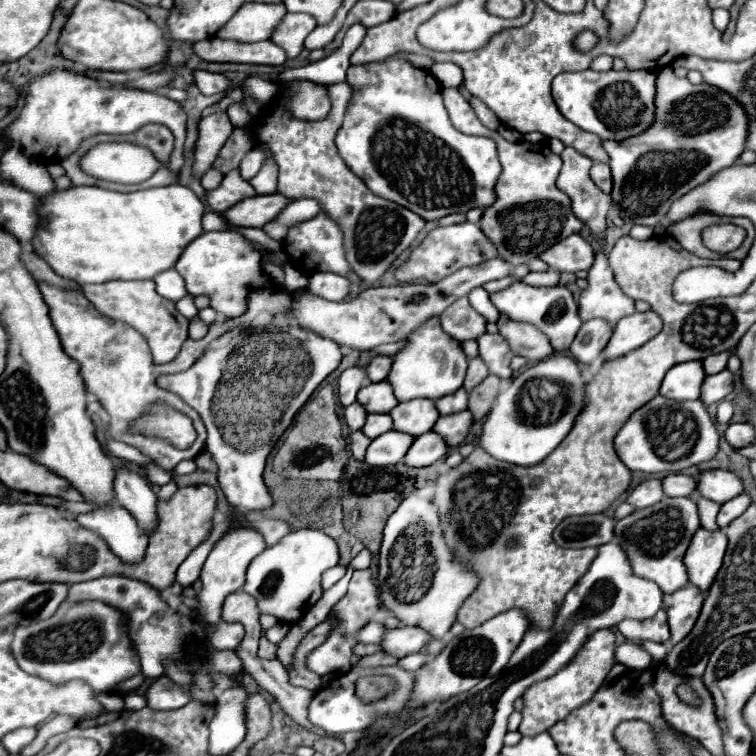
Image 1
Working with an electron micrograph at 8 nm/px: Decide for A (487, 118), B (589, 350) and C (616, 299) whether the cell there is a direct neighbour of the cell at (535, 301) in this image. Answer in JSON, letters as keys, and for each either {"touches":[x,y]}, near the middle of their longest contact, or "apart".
{"A":"apart","B":{"touches":[573,337]},"C":{"touches":[578,313]}}

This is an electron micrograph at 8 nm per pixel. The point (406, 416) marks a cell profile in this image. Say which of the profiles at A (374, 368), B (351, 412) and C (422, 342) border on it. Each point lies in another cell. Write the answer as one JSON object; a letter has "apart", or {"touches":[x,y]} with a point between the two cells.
{"A":"apart","B":"apart","C":{"touches":[418,398]}}

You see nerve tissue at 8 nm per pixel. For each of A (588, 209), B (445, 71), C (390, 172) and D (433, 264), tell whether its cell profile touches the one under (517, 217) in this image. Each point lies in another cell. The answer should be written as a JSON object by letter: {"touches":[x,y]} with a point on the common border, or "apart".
{"A":{"touches":[567,193]},"B":{"touches":[451,87]},"C":{"touches":[478,135]},"D":{"touches":[488,239]}}

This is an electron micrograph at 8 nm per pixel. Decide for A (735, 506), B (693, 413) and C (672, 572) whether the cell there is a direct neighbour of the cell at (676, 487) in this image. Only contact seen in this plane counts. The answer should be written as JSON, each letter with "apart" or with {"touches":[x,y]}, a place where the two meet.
{"A":"apart","B":{"touches":[673,472]},"C":{"touches":[678,496]}}

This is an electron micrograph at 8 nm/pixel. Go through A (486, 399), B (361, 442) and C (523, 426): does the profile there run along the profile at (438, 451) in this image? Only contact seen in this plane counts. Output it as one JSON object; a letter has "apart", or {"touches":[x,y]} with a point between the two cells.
{"A":"apart","B":"apart","C":"apart"}

